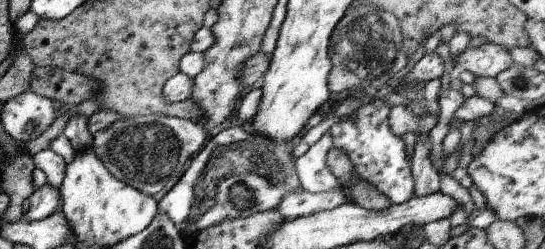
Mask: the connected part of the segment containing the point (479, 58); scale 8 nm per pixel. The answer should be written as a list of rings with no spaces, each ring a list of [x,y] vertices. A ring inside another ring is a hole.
[[[486,42],[478,47],[468,45],[455,61],[456,70],[467,70],[475,77],[494,78],[500,71],[512,64],[508,48],[502,45]]]

